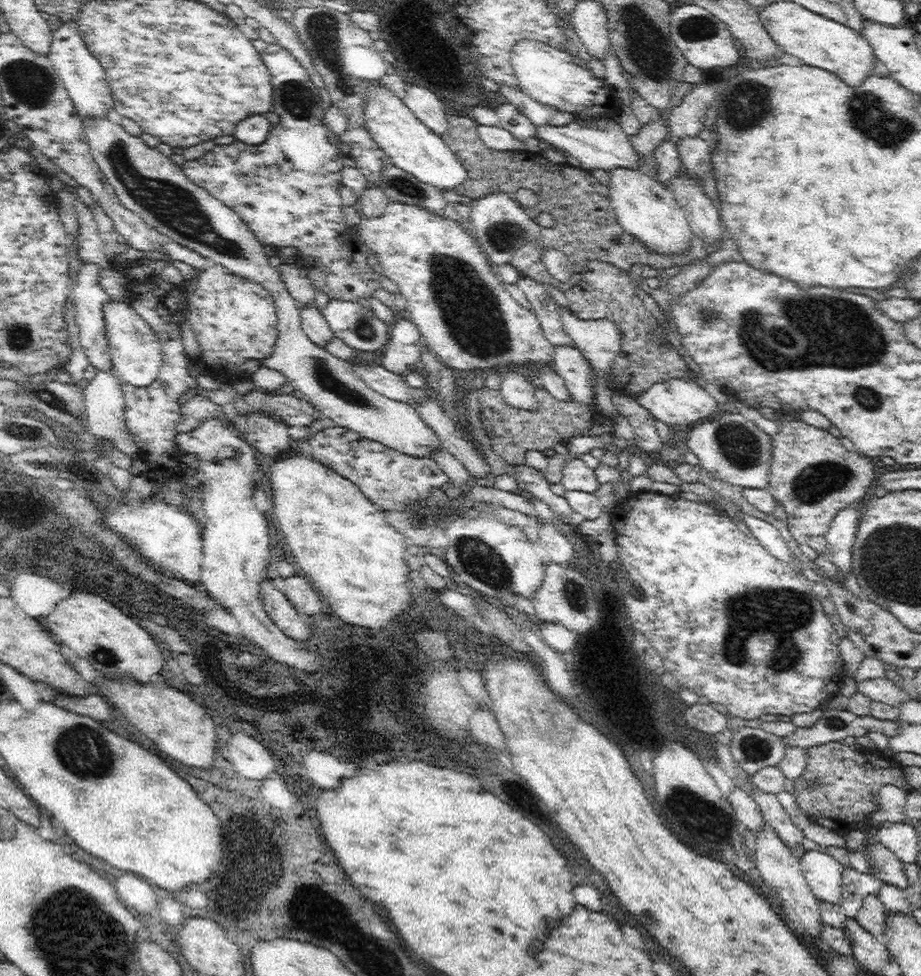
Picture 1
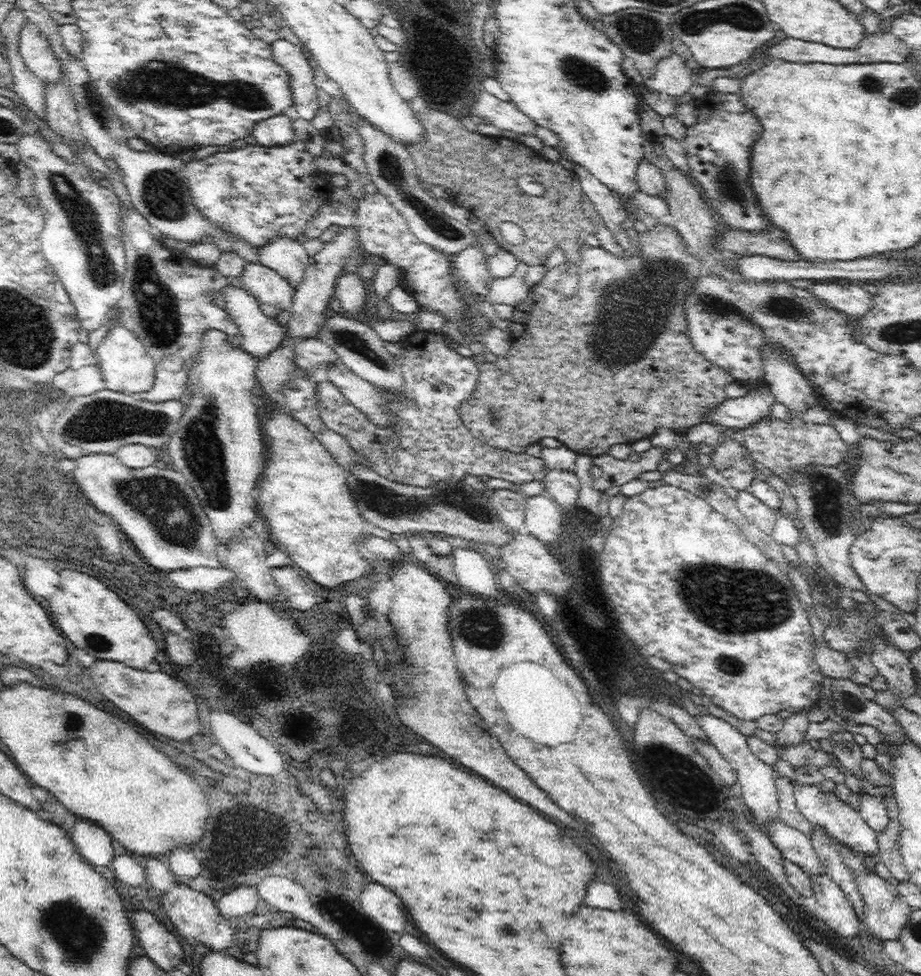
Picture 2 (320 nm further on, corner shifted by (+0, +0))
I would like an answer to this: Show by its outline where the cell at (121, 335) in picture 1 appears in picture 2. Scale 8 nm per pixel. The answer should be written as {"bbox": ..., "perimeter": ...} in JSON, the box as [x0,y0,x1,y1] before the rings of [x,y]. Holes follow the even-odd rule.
{"bbox":[94,324,155,396],"perimeter":[[[119,324],[109,330],[94,353],[107,389],[137,396],[152,388],[155,380],[155,361],[142,342],[124,325]]]}

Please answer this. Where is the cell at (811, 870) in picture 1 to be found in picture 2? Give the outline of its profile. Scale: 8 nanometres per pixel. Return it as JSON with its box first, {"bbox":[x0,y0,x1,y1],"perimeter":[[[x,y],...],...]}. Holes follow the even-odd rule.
{"bbox":[767,819,824,876],"perimeter":[[[779,819],[774,820],[767,830],[771,842],[780,849],[784,858],[800,866],[808,876],[824,873],[809,835],[788,827]]]}

